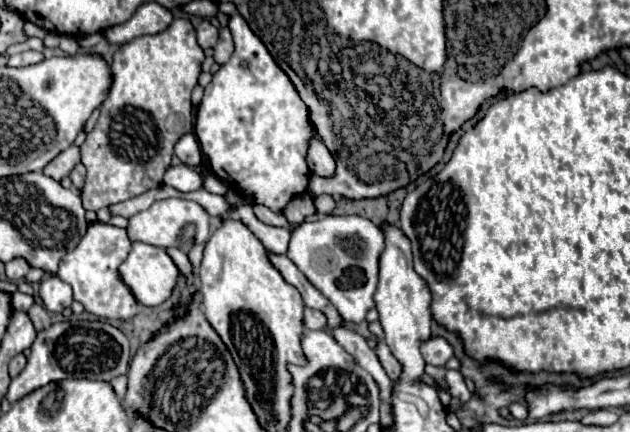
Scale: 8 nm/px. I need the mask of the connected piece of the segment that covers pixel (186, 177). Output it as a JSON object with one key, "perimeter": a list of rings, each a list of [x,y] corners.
{"perimeter":[[[185,164],[171,166],[165,172],[163,182],[167,186],[173,186],[179,192],[195,192],[195,190],[201,190],[203,188],[203,176],[197,170],[185,166]]]}

